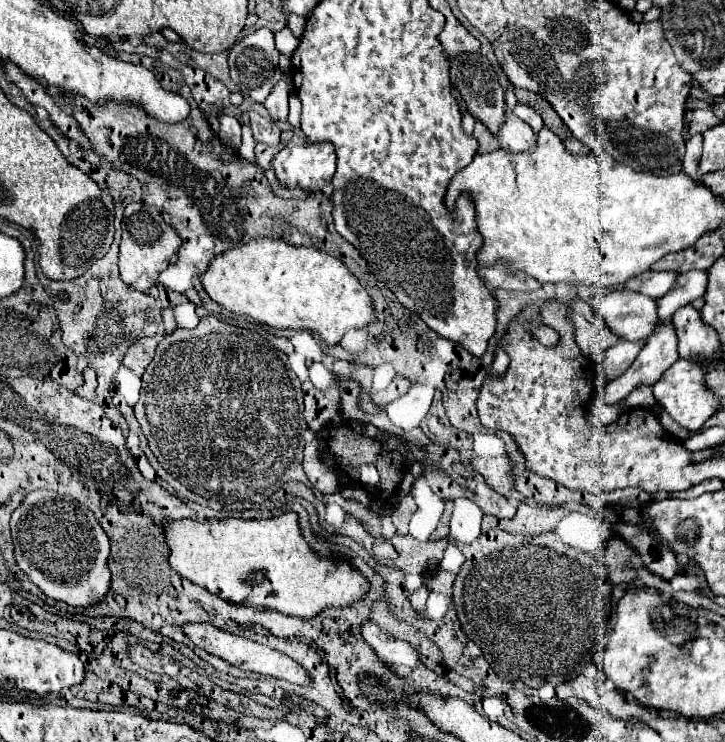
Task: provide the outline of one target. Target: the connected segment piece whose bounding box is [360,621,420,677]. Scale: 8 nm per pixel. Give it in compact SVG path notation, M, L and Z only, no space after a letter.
M364 621L360 625L360 635L364 637L364 641L376 651L376 655L390 665L390 669L398 675L404 677L408 675L410 669L420 665L418 653L414 647L410 647L408 643L388 635L386 631L382 631L378 625Z

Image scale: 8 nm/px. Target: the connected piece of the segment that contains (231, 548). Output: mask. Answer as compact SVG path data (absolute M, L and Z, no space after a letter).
M282 513L272 519L164 519L166 545L170 547L168 563L188 581L206 587L212 595L238 605L274 609L284 615L310 619L326 607L346 607L368 593L368 581L346 561L322 559L304 541L296 513Z

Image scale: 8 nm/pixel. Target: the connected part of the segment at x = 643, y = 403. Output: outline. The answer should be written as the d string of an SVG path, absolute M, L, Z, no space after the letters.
M640 387L636 391L632 391L624 401L622 401L622 411L630 411L636 407L644 407L644 409L652 409L656 405L656 399L652 395L650 387Z

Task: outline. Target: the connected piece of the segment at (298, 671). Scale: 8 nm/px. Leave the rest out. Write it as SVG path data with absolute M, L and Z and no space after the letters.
M186 623L180 629L184 631L184 635L188 635L188 639L196 647L200 647L200 649L204 649L204 651L208 651L208 653L212 653L212 655L216 655L216 657L220 657L224 661L228 661L230 665L234 665L238 669L270 675L270 677L276 677L276 679L286 679L286 681L298 683L298 685L306 685L308 683L308 675L306 675L304 667L300 667L294 659L290 659L288 655L284 655L284 653L280 653L280 651L276 651L272 647L266 647L262 643L238 637L238 635L232 635L232 633L224 631L224 629L212 627L210 623Z

